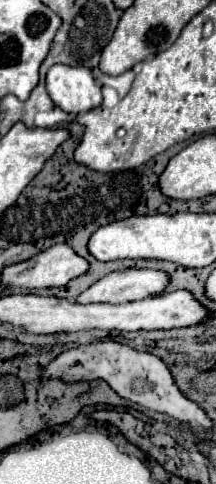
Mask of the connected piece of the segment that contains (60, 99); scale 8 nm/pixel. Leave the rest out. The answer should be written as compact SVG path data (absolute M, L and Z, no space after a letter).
M54 65L46 75L46 91L54 105L66 113L82 113L102 105L100 85L88 67Z

